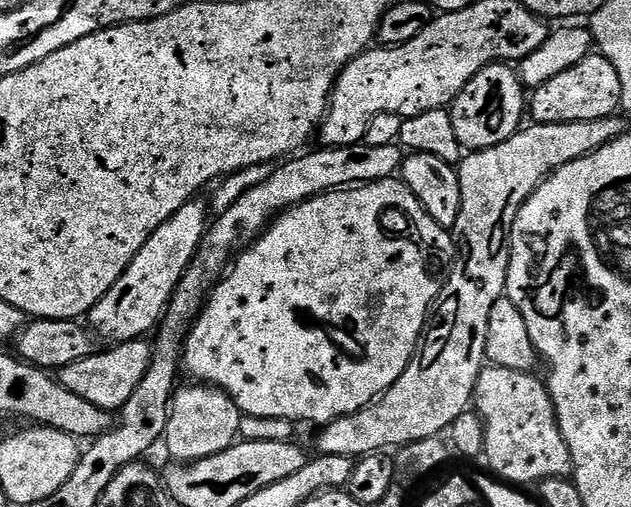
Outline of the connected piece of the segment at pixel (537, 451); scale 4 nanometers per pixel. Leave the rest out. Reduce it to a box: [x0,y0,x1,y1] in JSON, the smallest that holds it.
[474,364,572,484]

